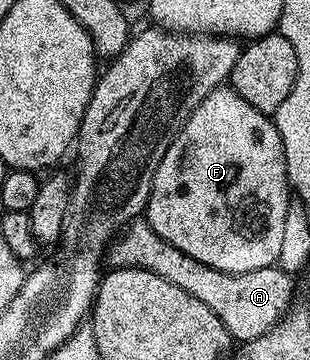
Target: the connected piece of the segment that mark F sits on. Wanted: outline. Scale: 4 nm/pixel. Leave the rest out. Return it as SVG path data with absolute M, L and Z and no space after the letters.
M223 86L215 88L212 94L208 94L208 98L202 100L202 105L190 115L189 120L183 124L181 132L170 144L166 157L162 159L156 170L154 188L150 192L150 201L146 204L144 219L152 226L152 230L156 230L156 234L160 234L160 238L172 242L176 250L184 250L184 254L196 258L196 262L204 262L204 266L212 266L221 272L244 274L261 268L273 268L277 265L278 255L284 246L284 232L291 203L292 189L290 180L286 176L286 150L282 145L277 123L267 113L261 112L256 106L246 102L235 88Z

